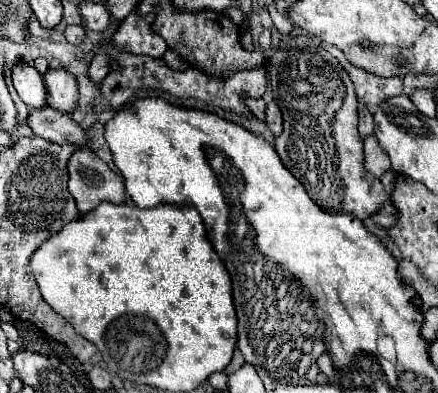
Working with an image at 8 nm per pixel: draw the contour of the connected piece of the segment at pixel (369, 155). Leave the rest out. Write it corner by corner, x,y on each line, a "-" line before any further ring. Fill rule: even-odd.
375,135
365,137
363,143
365,143
365,167
367,167
367,171
373,173
375,177
381,177
385,171
391,169
389,155
377,143
377,137

